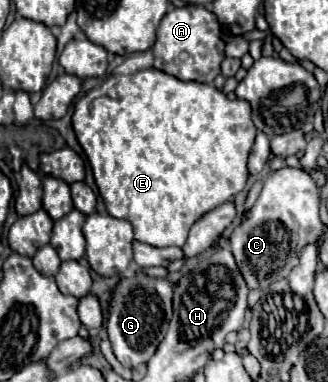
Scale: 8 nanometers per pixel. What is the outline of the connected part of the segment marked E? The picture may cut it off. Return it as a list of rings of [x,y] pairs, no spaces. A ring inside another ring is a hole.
[[[155,68],[131,76],[111,76],[101,90],[79,98],[73,130],[91,164],[107,212],[131,222],[135,240],[151,246],[183,246],[193,222],[243,190],[249,176],[247,156],[257,134],[249,102],[229,100],[211,84],[181,82]]]

